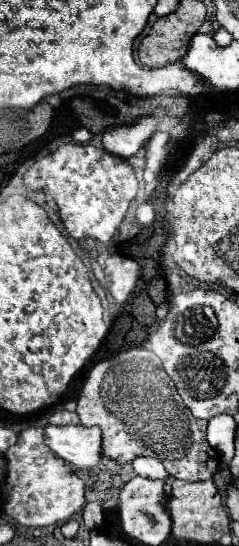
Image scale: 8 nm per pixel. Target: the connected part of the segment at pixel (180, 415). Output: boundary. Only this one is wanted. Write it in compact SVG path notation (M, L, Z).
M143 347L127 349L113 359L97 363L89 371L89 377L79 393L77 413L79 413L83 427L101 429L101 455L119 465L131 463L133 459L137 459L141 455L149 455L149 457L159 459L173 479L183 479L183 481L211 479L219 467L221 455L213 449L213 459L211 459L211 445L205 439L207 421L195 419L189 413L189 409L183 405L183 401L175 389L173 379L165 373L159 357Z

